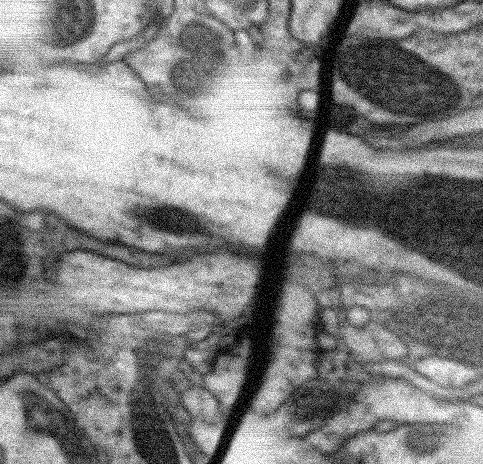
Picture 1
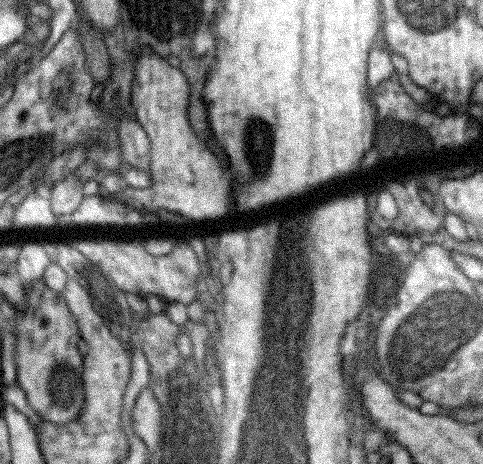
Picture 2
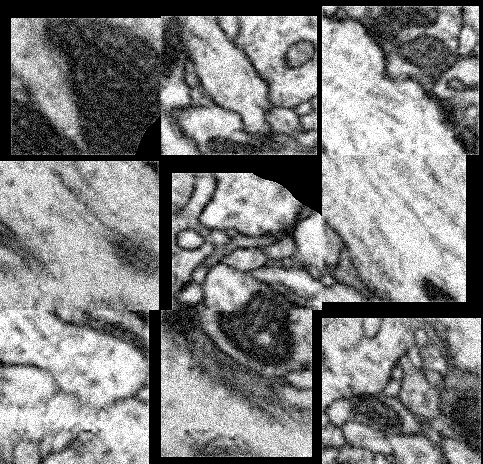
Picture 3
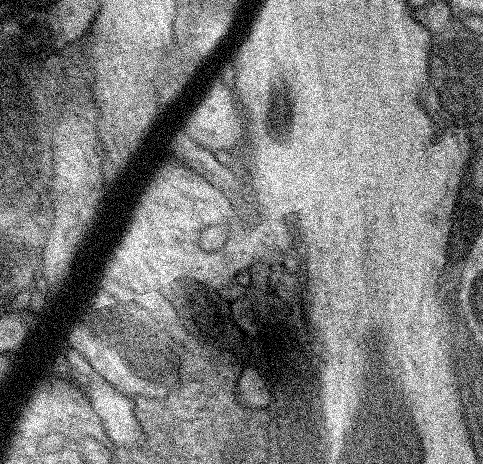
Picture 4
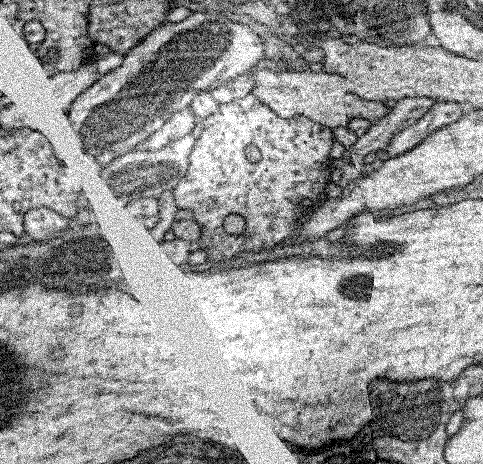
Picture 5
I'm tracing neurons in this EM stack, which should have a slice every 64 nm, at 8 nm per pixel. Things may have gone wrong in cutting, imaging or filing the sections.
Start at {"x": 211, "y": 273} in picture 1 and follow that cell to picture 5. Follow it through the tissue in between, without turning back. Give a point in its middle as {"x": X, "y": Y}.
{"x": 467, "y": 149}

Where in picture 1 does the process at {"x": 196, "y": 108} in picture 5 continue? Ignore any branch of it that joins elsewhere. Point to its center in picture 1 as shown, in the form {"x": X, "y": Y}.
{"x": 328, "y": 441}

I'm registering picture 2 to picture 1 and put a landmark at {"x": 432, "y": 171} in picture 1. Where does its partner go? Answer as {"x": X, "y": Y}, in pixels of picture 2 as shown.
{"x": 313, "y": 392}

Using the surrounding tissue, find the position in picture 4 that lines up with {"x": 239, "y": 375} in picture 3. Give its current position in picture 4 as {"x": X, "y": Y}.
{"x": 453, "y": 323}

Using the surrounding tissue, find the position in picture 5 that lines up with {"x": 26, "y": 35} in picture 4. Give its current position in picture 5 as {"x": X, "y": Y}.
{"x": 439, "y": 2}

